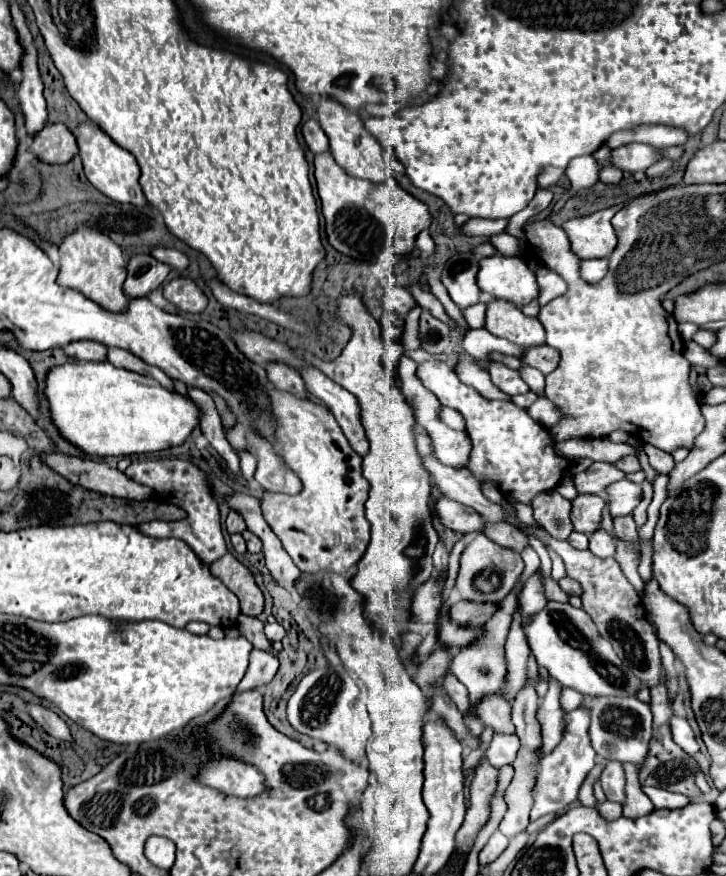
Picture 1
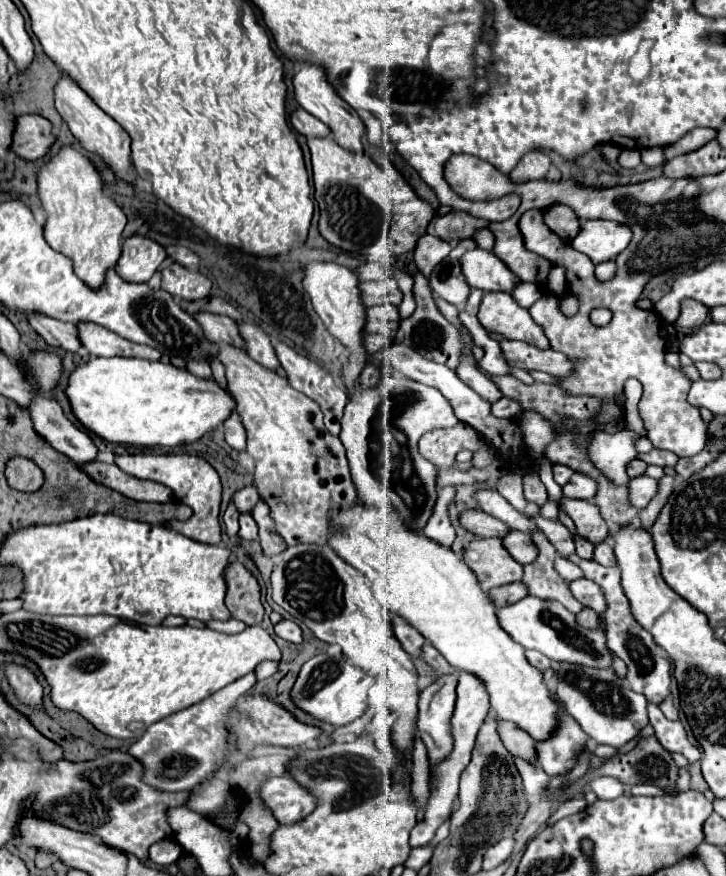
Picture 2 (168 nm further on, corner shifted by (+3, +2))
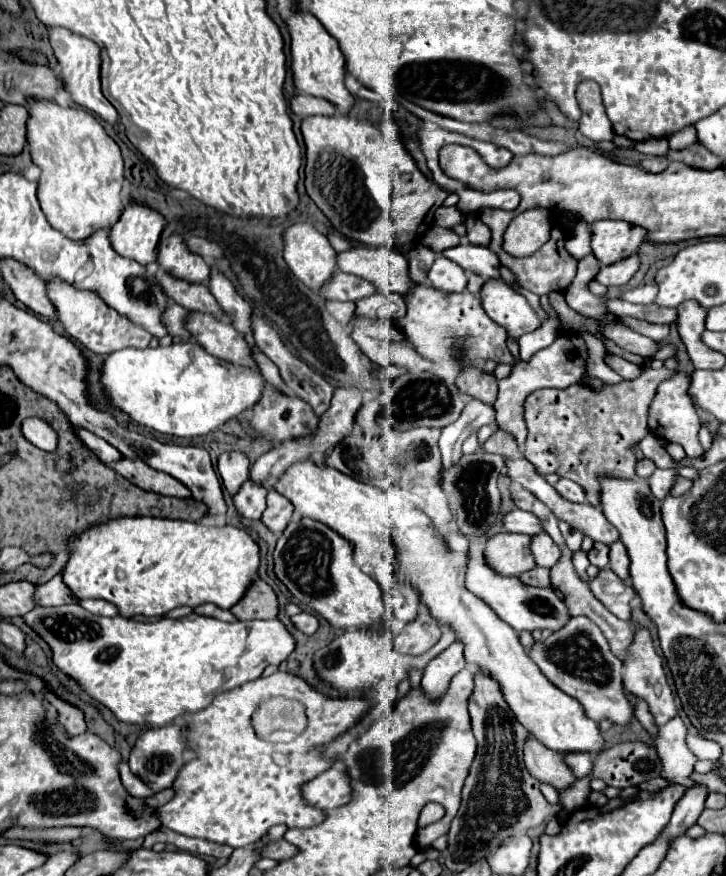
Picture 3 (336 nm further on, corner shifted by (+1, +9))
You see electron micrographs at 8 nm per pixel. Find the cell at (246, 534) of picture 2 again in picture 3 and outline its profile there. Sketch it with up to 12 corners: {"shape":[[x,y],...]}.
{"shape":[[247,480],[233,498],[239,516],[261,520],[265,488]]}

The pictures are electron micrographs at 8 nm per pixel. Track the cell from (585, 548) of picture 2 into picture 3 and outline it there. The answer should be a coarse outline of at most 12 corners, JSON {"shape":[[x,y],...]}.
{"shape":[[595,542],[587,556],[589,562],[605,568],[609,546]]}

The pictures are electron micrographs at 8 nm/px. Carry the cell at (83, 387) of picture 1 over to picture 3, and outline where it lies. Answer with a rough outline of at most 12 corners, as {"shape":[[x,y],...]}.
{"shape":[[197,342],[117,350],[109,404],[179,438],[253,406],[255,370]]}

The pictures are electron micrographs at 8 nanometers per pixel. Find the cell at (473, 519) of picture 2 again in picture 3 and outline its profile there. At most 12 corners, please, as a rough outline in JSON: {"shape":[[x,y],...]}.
{"shape":[[523,510],[503,516],[507,532],[539,534],[539,520]]}

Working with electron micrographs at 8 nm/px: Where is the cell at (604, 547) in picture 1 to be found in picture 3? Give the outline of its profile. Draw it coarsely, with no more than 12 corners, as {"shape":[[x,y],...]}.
{"shape":[[621,542],[609,546],[609,568],[629,576],[629,558]]}

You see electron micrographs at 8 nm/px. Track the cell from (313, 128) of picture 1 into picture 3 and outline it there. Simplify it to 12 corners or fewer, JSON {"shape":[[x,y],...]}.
{"shape":[[297,94],[289,102],[293,114],[333,116],[337,110],[325,100]]}

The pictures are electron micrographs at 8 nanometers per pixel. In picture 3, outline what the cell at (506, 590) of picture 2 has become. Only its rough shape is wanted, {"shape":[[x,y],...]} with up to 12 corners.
{"shape":[[533,568],[519,576],[527,586],[549,586],[549,568]]}

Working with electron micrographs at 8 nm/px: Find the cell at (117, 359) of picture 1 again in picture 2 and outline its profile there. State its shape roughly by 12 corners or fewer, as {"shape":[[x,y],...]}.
{"shape":[[77,323],[93,357],[159,361],[155,347],[137,345],[95,323]]}

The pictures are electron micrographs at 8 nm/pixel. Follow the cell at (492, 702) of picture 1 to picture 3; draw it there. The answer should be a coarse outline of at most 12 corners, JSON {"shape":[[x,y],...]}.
{"shape":[[525,740],[525,766],[531,776],[567,788],[571,770],[561,754]]}

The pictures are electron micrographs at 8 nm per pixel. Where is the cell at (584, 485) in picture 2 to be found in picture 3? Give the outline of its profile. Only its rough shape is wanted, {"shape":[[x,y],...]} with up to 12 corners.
{"shape":[[567,478],[555,484],[563,498],[585,502],[585,490]]}

